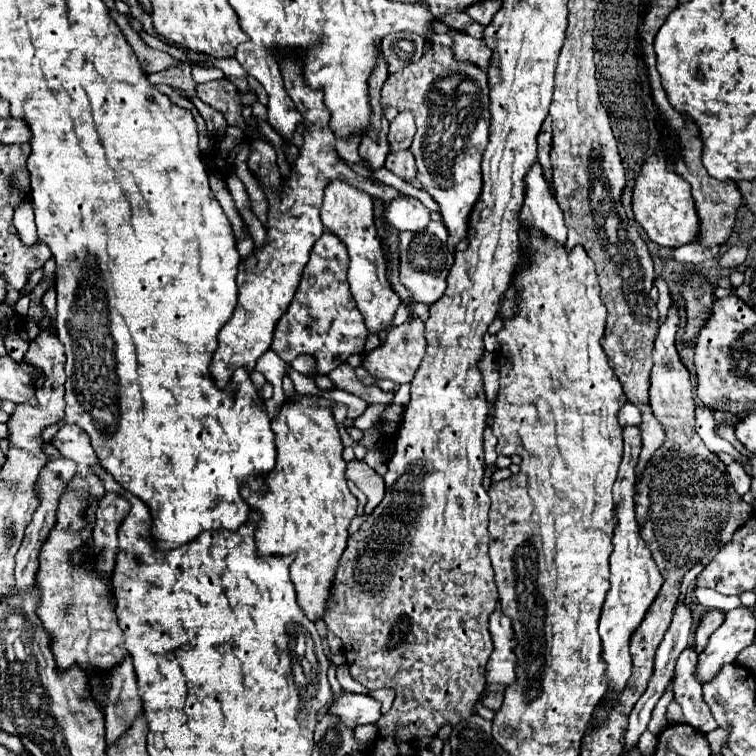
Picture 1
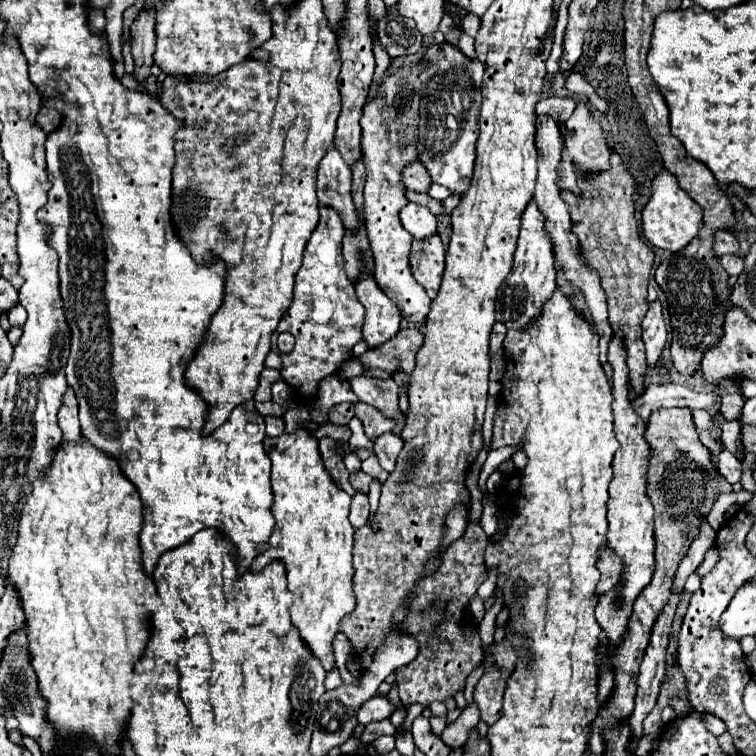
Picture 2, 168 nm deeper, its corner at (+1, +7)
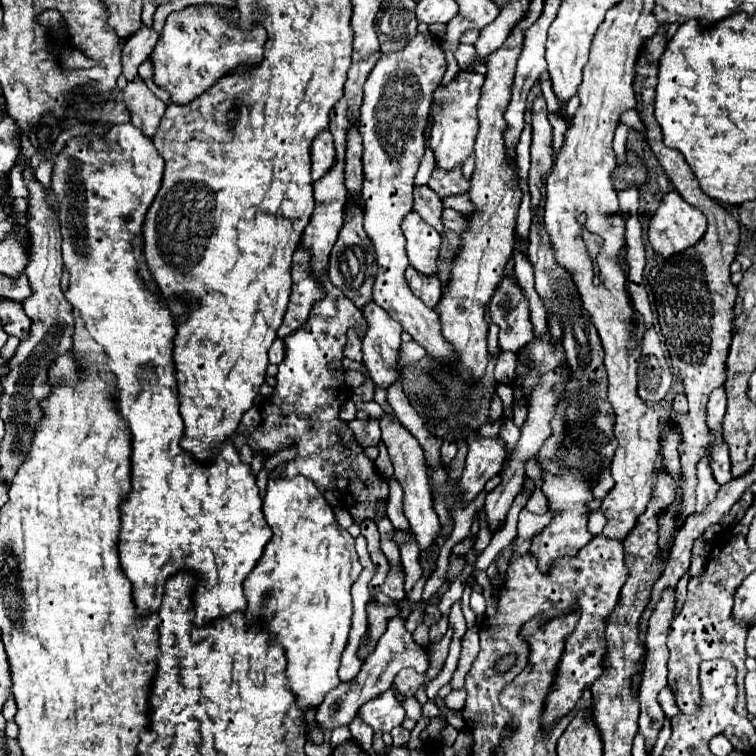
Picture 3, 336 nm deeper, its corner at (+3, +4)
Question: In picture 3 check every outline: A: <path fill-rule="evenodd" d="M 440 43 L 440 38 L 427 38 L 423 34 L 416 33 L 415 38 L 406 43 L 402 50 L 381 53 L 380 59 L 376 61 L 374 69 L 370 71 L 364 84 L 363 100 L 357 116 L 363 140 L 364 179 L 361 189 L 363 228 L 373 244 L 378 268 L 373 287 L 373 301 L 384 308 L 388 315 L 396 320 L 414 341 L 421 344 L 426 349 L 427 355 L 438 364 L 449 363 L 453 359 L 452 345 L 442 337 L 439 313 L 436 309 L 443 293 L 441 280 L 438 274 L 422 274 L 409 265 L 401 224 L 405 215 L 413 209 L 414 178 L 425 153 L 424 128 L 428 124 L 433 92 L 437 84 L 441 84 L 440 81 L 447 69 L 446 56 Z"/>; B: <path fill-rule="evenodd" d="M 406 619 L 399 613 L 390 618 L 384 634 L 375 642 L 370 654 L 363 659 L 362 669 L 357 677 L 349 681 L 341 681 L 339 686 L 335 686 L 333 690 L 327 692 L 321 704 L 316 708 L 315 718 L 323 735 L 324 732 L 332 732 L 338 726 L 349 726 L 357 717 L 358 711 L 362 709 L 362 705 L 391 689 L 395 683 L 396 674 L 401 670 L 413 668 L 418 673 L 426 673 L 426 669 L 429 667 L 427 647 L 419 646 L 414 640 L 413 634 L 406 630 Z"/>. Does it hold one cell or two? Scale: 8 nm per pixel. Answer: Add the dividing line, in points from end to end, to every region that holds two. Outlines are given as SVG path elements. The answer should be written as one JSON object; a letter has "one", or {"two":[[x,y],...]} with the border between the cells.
{"A":{"two":[[409,265],[405,269],[404,277],[411,291],[428,306],[435,308]]},"B":"one"}

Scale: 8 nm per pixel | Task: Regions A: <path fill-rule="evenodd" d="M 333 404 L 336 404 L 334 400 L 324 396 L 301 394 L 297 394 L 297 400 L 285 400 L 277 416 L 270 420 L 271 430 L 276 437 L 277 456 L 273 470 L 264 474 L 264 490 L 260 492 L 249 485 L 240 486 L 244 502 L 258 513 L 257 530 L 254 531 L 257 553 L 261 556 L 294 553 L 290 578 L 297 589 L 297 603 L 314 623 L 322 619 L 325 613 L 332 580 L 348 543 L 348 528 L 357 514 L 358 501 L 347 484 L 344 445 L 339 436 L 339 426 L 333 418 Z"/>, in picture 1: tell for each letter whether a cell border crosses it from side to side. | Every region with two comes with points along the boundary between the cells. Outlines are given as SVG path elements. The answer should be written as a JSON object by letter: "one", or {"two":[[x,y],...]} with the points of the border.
{"A":"one"}

